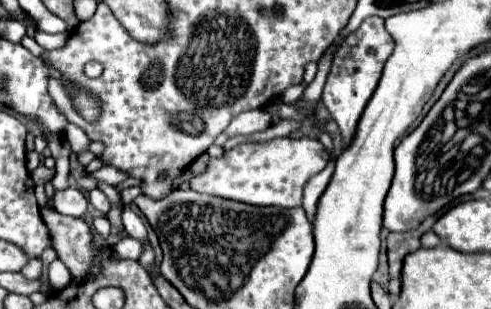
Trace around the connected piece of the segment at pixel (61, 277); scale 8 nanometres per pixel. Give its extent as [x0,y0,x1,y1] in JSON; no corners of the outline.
[49,259,71,291]

